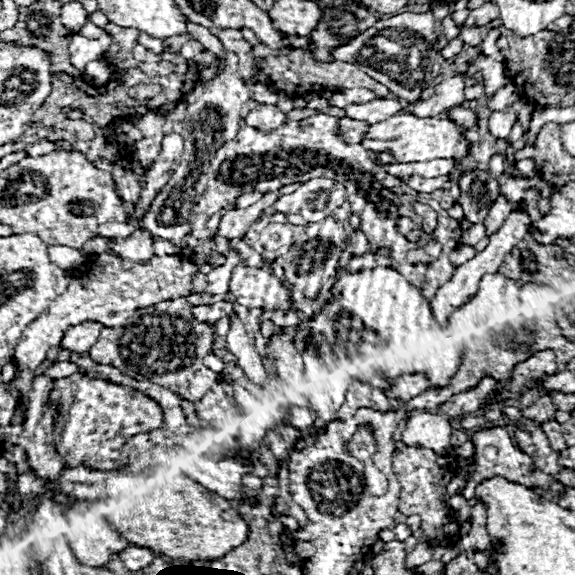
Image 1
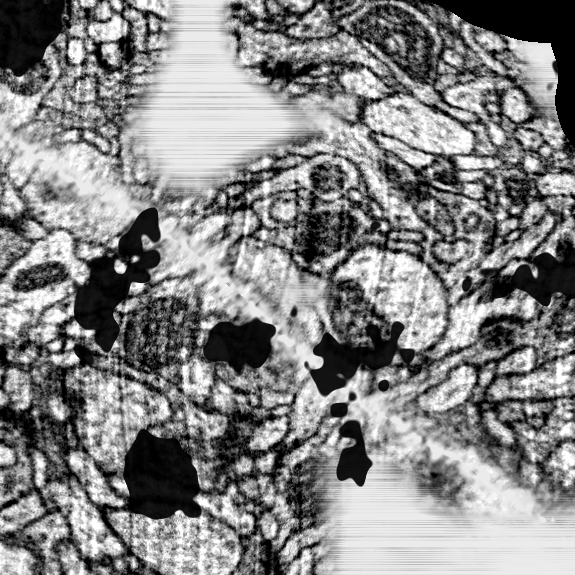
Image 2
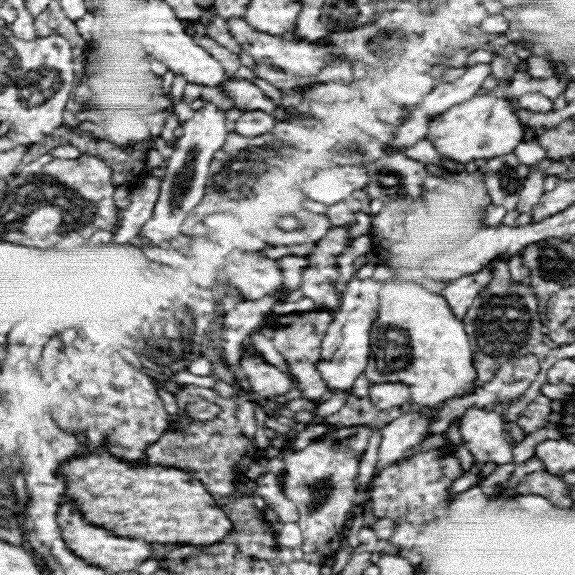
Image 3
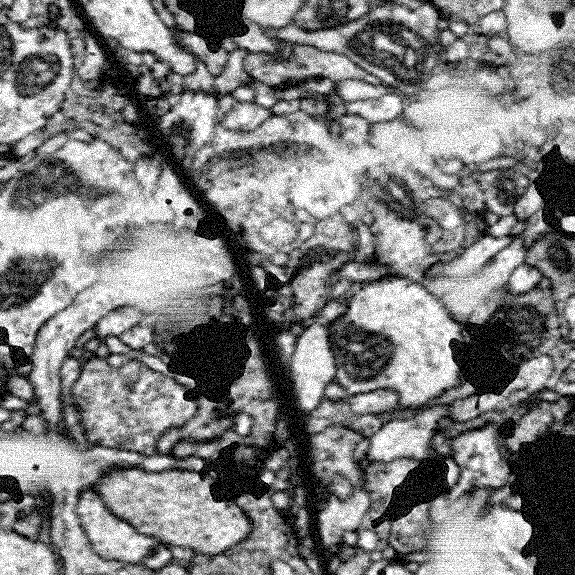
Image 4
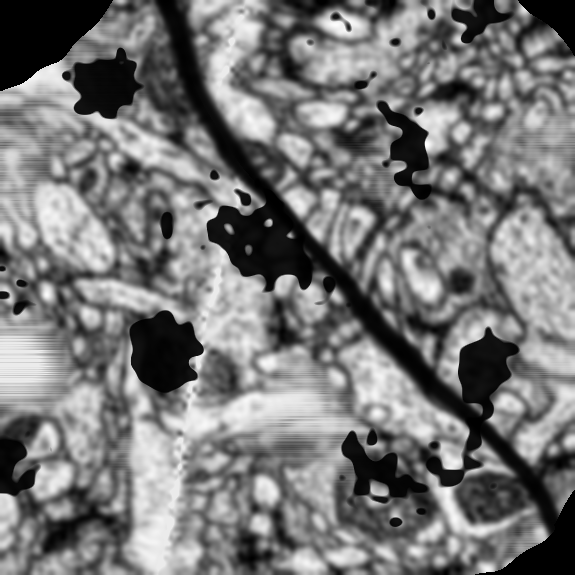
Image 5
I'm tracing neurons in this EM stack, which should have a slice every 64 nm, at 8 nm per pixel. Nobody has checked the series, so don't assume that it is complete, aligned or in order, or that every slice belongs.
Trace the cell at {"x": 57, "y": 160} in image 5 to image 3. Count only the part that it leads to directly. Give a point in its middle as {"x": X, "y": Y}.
{"x": 531, "y": 154}

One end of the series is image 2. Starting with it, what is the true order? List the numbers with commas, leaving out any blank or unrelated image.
2, 1, 4, 3, 5

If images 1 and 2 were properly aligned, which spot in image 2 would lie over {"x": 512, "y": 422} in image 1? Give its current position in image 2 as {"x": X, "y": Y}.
{"x": 485, "y": 426}

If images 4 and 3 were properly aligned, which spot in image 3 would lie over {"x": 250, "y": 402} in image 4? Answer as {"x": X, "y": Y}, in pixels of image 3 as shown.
{"x": 215, "y": 414}

